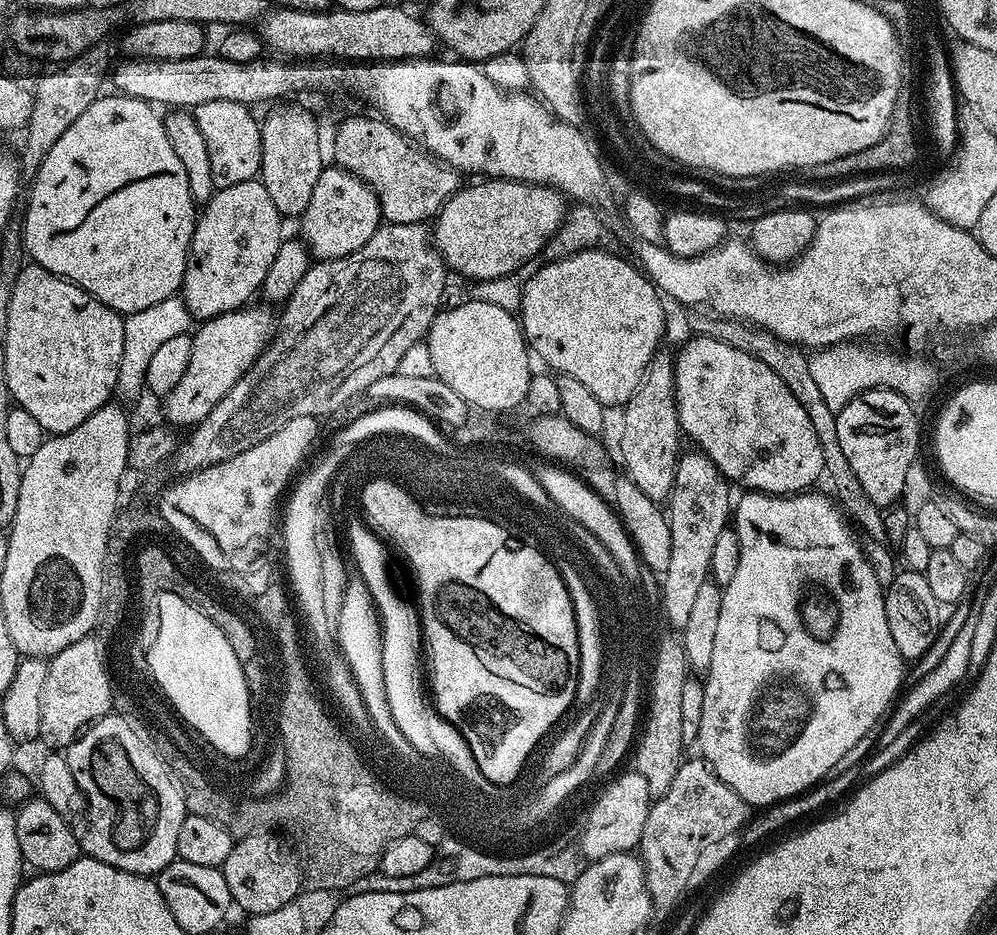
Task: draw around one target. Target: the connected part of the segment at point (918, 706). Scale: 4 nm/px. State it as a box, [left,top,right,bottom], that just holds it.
[877,602,981,748]

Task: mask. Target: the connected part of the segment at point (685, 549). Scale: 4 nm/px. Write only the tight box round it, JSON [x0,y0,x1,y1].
[659,450,730,630]

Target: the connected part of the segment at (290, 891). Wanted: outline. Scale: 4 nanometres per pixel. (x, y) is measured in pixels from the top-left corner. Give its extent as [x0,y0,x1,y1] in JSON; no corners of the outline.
[222,832,302,917]

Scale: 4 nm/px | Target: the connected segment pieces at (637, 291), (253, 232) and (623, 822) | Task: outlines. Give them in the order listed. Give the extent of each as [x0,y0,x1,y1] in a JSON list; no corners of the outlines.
[[518,247,665,406],[182,178,282,322],[585,770,653,860]]

